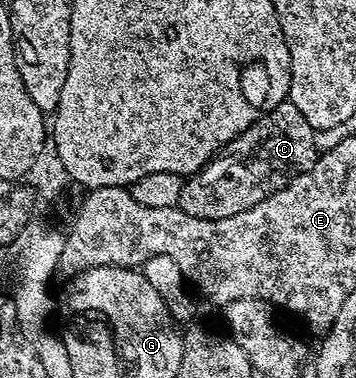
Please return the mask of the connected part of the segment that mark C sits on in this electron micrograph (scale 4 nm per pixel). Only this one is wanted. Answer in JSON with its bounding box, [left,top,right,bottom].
[177,99,317,219]

